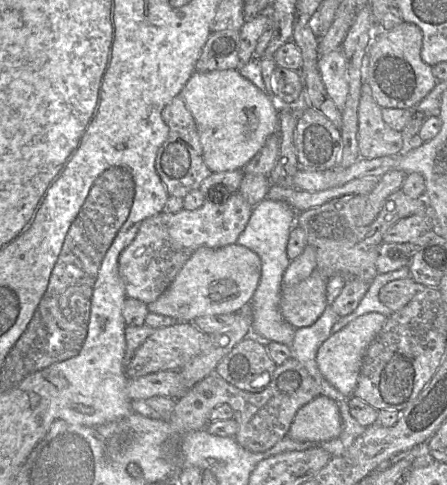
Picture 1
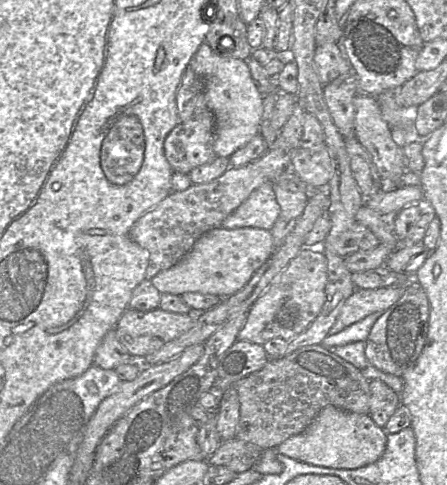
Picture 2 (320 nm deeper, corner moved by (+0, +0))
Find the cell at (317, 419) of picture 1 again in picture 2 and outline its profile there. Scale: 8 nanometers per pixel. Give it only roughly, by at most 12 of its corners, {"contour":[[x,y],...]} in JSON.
{"contour":[[326,406],[278,454],[356,469],[384,453],[369,414]]}

